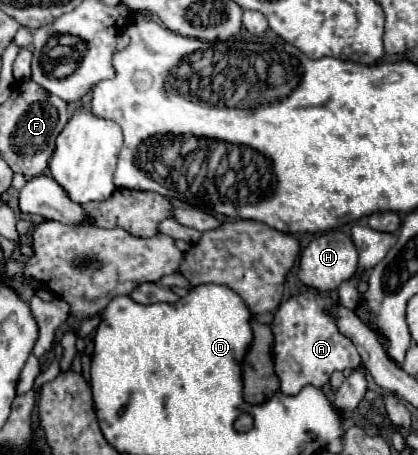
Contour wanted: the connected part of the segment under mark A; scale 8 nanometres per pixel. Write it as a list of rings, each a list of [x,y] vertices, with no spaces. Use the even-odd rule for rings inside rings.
[[[311,291],[299,293],[289,301],[281,303],[275,319],[273,319],[273,335],[275,335],[275,373],[281,381],[281,393],[297,395],[303,387],[325,387],[333,371],[357,369],[361,365],[361,357],[355,351],[353,343],[339,333],[333,317],[325,313],[335,301],[319,297]]]

